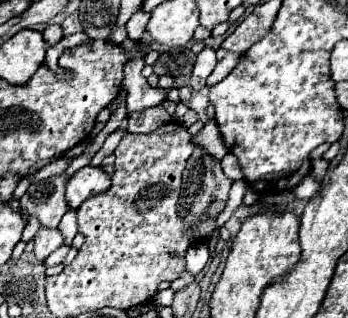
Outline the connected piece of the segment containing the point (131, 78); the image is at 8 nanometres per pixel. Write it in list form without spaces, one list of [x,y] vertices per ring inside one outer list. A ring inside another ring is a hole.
[[[125,39],[121,47],[125,47],[133,55],[133,59],[125,65],[125,79],[123,79],[123,89],[127,91],[127,111],[141,111],[147,107],[161,105],[167,99],[167,95],[159,87],[155,89],[149,87],[147,79],[141,75],[145,61],[141,59],[139,47],[131,39]]]

